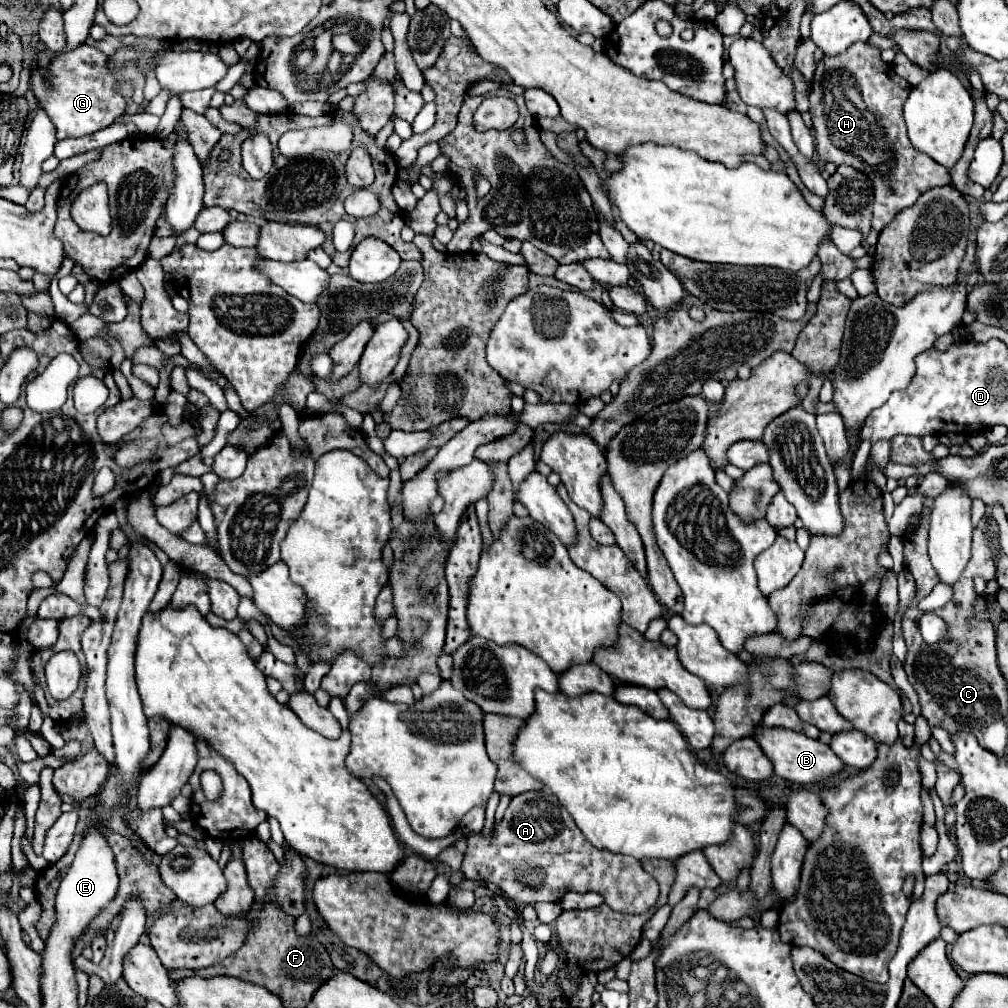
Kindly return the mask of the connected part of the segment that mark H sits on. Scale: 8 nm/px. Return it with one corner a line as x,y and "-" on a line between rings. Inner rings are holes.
854,43
838,55
822,55
812,81
810,115
818,157
834,165
856,167
870,177
876,197
872,217
876,231
882,231
904,207
914,205
924,191
952,183
948,169
916,153
908,141
902,107
910,89
908,81
884,63
880,49
870,43

